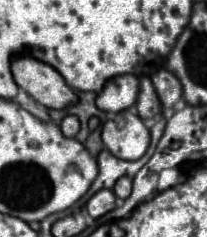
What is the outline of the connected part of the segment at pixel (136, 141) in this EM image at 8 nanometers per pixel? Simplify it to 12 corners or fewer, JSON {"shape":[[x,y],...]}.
{"shape":[[124,110],[104,122],[102,142],[116,158],[138,160],[150,130]]}

